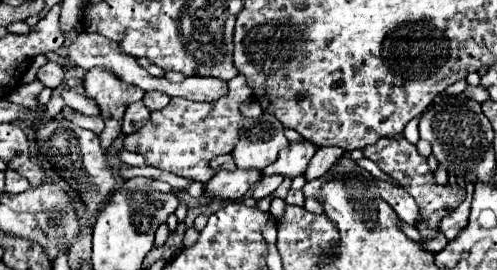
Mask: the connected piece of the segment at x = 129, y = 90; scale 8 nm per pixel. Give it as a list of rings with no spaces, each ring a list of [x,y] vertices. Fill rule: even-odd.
[[[88,70],[84,76],[86,96],[96,100],[100,106],[100,114],[106,122],[104,132],[100,134],[100,146],[106,152],[112,142],[120,136],[122,116],[132,102],[142,100],[144,92],[138,86],[126,86],[120,78],[114,78],[108,70]]]

